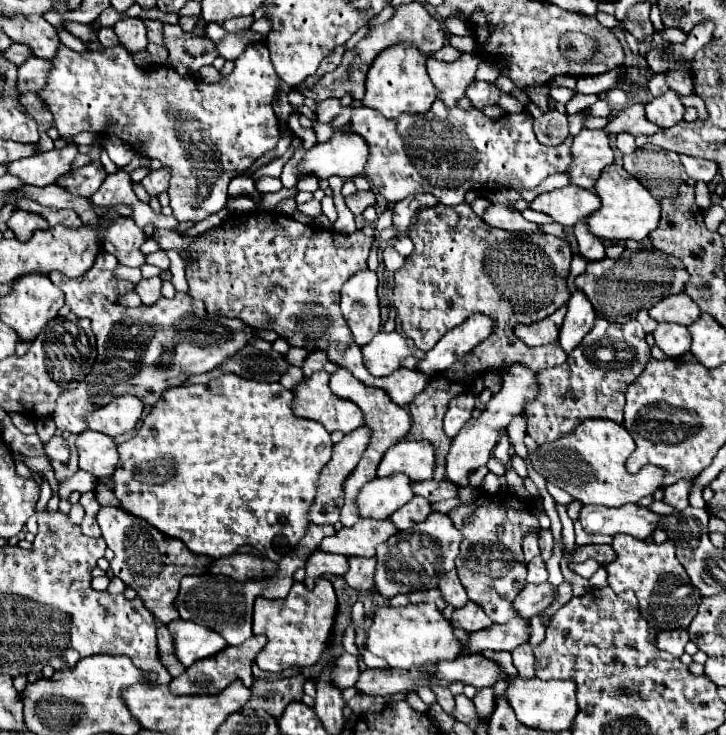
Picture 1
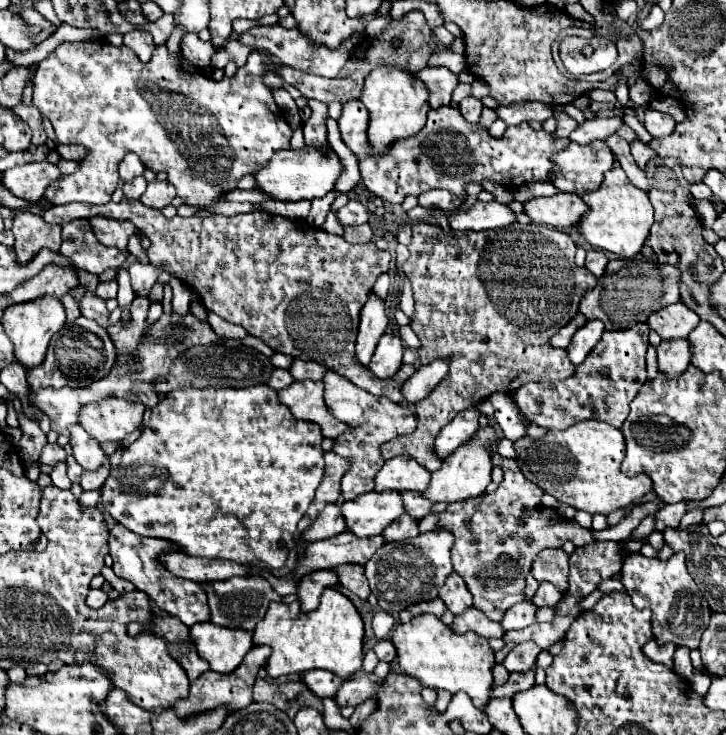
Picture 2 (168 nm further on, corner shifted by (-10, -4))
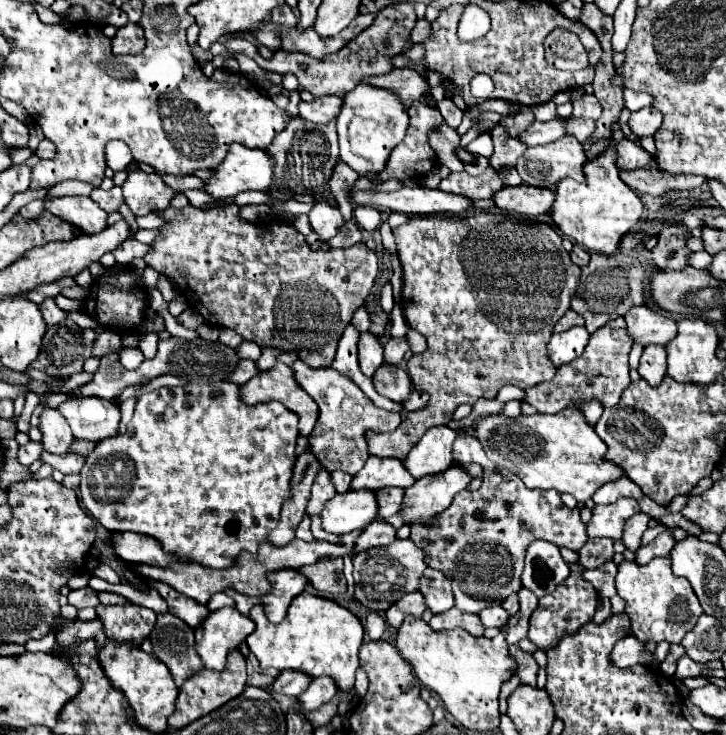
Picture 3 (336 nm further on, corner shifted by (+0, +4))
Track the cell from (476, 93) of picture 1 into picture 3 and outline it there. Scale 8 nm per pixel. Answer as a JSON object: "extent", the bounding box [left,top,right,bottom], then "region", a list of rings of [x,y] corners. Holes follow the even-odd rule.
{"extent":[437,97,463,127],"region":[[[445,97],[443,101],[439,101],[439,103],[437,103],[437,109],[439,109],[439,113],[443,115],[443,119],[445,119],[447,125],[459,127],[459,123],[461,123],[461,119],[463,119],[463,111],[461,111],[449,97]]]}

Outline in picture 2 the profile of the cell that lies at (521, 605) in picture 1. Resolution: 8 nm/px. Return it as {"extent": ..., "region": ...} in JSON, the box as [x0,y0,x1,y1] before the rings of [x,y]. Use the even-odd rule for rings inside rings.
{"extent":[501,601,537,631],"region":[[[521,601],[517,603],[515,607],[511,607],[503,619],[501,619],[501,627],[503,631],[511,631],[511,629],[525,629],[529,625],[533,625],[537,619],[535,619],[535,605],[533,603],[527,603],[527,601]]]}

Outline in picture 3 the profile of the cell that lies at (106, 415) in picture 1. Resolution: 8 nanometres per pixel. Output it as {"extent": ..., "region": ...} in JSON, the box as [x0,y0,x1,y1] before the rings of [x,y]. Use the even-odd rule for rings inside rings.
{"extent":[57,397,121,443],"region":[[[73,397],[57,409],[67,419],[75,439],[97,443],[117,435],[121,409],[113,401],[99,397]]]}

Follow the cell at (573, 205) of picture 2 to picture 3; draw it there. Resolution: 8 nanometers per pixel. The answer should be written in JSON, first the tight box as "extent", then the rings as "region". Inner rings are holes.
{"extent":[493,185,555,219],"region":[[[531,185],[503,187],[503,191],[497,191],[493,201],[503,211],[511,211],[527,219],[535,219],[551,211],[551,205],[555,201],[555,191],[545,187],[531,187]]]}

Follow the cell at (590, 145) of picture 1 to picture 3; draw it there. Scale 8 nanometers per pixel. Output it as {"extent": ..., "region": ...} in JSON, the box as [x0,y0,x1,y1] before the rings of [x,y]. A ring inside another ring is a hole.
{"extent":[517,135,587,189],"region":[[[565,135],[565,139],[557,139],[543,147],[529,147],[521,163],[517,163],[517,171],[523,183],[551,189],[565,177],[585,181],[585,161],[587,155],[583,145],[573,139],[573,135]]]}

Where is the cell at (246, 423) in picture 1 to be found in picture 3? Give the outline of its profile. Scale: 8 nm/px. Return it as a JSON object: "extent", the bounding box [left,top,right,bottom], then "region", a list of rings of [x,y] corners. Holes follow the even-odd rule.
{"extent":[79,381,299,569],"region":[[[223,381],[215,387],[207,385],[197,393],[189,391],[187,387],[155,389],[137,401],[135,415],[133,415],[125,435],[115,435],[115,437],[109,437],[105,441],[97,443],[95,451],[91,455],[87,455],[87,465],[81,471],[81,487],[79,487],[81,501],[85,505],[85,509],[89,511],[89,515],[93,515],[93,519],[97,519],[109,531],[137,531],[141,535],[153,537],[165,547],[165,551],[177,553],[183,561],[197,561],[201,565],[225,567],[225,569],[233,567],[241,551],[257,553],[259,545],[263,541],[267,541],[267,535],[279,523],[279,513],[281,513],[283,503],[291,497],[289,485],[291,485],[291,477],[293,477],[293,463],[297,459],[295,447],[297,447],[297,437],[299,437],[297,423],[299,423],[299,417],[293,415],[293,411],[289,411],[287,407],[283,407],[277,401],[247,405],[239,395],[239,385],[229,383],[229,381]]]}

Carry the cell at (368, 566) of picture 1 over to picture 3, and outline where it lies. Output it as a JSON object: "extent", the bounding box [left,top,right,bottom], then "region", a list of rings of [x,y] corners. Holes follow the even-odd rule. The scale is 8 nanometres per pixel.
{"extent":[299,559,347,593],"region":[[[321,559],[315,565],[301,567],[299,571],[309,579],[309,583],[317,591],[329,591],[329,593],[345,593],[347,591],[341,559]]]}

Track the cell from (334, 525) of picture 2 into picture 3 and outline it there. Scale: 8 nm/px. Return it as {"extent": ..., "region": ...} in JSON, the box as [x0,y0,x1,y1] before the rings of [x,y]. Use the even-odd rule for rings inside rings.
{"extent":[307,469,335,515],"region":[[[321,469],[321,473],[317,475],[315,483],[313,483],[313,491],[311,491],[311,499],[307,505],[307,515],[319,515],[321,509],[325,507],[325,503],[335,495],[335,487],[329,479],[329,473],[325,473],[325,469]]]}

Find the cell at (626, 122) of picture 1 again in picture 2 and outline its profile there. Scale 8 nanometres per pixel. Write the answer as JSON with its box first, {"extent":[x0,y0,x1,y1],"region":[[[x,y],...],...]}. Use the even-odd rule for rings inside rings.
{"extent":[569,117,623,145],"region":[[[599,117],[585,119],[569,135],[569,141],[579,143],[579,145],[587,145],[587,143],[591,143],[595,139],[607,139],[607,135],[613,135],[621,125],[623,125],[621,117],[613,117],[613,119],[599,119]]]}

